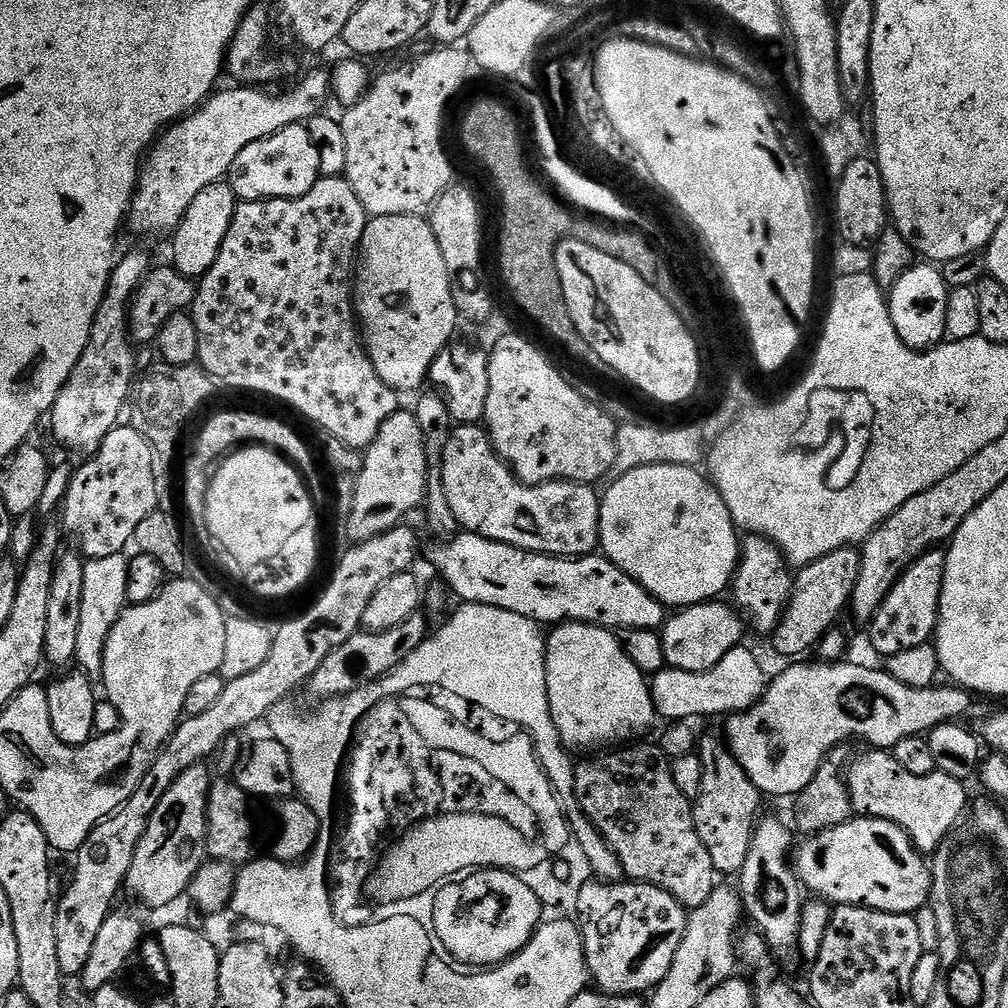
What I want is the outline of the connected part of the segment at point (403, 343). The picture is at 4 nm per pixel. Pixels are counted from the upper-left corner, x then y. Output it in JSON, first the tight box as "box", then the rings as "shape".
{"box":[354,216,458,393],"shape":[[[374,216],[369,219],[360,239],[358,263],[354,268],[354,311],[364,349],[368,351],[374,370],[378,370],[378,378],[382,378],[386,386],[395,388],[397,393],[415,393],[423,389],[432,363],[435,365],[441,352],[453,343],[458,300],[454,294],[452,297],[450,281],[438,240],[425,217]]]}

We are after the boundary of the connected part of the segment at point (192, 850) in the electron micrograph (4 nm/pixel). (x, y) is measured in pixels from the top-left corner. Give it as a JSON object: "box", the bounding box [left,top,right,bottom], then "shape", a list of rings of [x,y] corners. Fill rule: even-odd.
{"box":[126,764,214,908],"shape":[[[204,764],[190,766],[190,770],[183,772],[178,782],[174,782],[174,786],[170,786],[170,790],[162,794],[162,802],[158,802],[158,810],[154,810],[148,828],[138,842],[134,862],[128,871],[126,888],[148,908],[164,908],[167,904],[174,903],[180,895],[184,896],[201,865],[205,863],[208,842],[208,789],[214,779],[213,773],[208,773],[206,769]]]}

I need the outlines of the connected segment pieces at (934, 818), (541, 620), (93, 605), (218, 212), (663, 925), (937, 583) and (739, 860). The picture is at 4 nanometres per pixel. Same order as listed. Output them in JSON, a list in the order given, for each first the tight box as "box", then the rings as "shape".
[{"box":[846,750,970,854],"shape":[[[868,750],[865,756],[858,757],[853,764],[851,761],[846,768],[846,779],[848,793],[852,799],[853,813],[864,818],[894,822],[912,839],[913,846],[921,854],[935,853],[936,848],[947,838],[948,833],[961,823],[960,815],[963,812],[965,815],[970,804],[968,792],[964,789],[967,787],[961,781],[937,771],[925,776],[910,774],[908,771],[902,770],[902,766],[898,766],[898,762],[894,762],[891,751],[888,750]]]},{"box":[432,531,666,630],"shape":[[[461,531],[451,537],[433,554],[432,560],[440,571],[439,579],[450,589],[453,597],[461,596],[461,601],[469,604],[498,606],[514,614],[522,614],[541,626],[555,626],[565,622],[593,624],[609,630],[626,628],[650,628],[660,630],[664,627],[666,609],[661,600],[654,598],[630,574],[614,566],[603,554],[591,556],[546,556],[543,552],[524,552],[509,544],[499,544],[482,538],[473,532]]]},{"box":[75,552,129,677],"shape":[[[124,552],[110,554],[110,558],[98,558],[88,560],[84,566],[82,578],[82,619],[78,625],[78,650],[75,663],[79,671],[89,677],[105,671],[104,651],[106,650],[106,638],[110,638],[110,630],[114,622],[123,614],[128,604],[128,577],[129,557]]]},{"box":[171,182,237,278],"shape":[[[227,182],[211,184],[190,202],[190,210],[182,218],[175,232],[171,233],[172,260],[171,267],[179,270],[183,276],[199,278],[214,266],[214,258],[218,258],[218,250],[222,250],[222,242],[226,242],[226,230],[230,230],[230,222],[234,222],[237,206],[236,195]]]},{"box":[582,882,688,996],"shape":[[[621,882],[620,918],[600,920],[600,914],[604,914],[604,910],[608,912],[608,908],[600,910],[600,904],[608,904],[604,896],[612,900],[612,885],[597,883],[583,891],[582,902],[587,905],[582,915],[588,939],[588,975],[599,991],[608,992],[611,996],[651,993],[660,985],[662,978],[666,978],[674,962],[674,954],[678,954],[678,942],[682,942],[682,934],[686,934],[688,912],[671,894],[658,886]]]},{"box":[870,550,946,658],"shape":[[[940,550],[920,556],[901,574],[870,621],[872,648],[881,658],[902,654],[902,650],[914,650],[914,646],[922,646],[935,637],[945,574],[946,555]]]},{"box":[692,735,762,878],"shape":[[[705,735],[701,739],[698,755],[702,762],[702,794],[698,794],[692,805],[694,826],[698,830],[698,838],[702,838],[702,846],[706,846],[714,861],[714,870],[721,877],[736,878],[742,866],[746,866],[746,854],[750,854],[750,844],[761,815],[762,794],[721,737],[719,740],[716,736]]]}]

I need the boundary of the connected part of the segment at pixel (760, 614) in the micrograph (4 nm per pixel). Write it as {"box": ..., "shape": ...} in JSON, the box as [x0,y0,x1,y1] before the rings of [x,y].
{"box":[730,534,793,634],"shape":[[[752,534],[743,541],[740,549],[740,565],[736,568],[736,577],[732,579],[730,596],[733,596],[731,599],[735,607],[750,621],[751,627],[753,624],[758,631],[771,634],[784,616],[792,596],[793,579],[793,569],[780,549],[763,536]]]}

